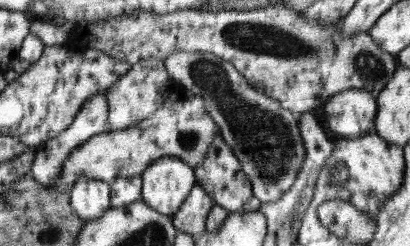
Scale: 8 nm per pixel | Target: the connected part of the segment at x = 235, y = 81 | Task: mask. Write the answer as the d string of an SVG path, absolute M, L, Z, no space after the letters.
M174 51L172 55L163 60L163 63L178 89L200 95L205 100L205 108L209 109L210 116L221 129L225 143L230 145L233 152L240 157L244 171L248 173L249 180L252 180L257 199L265 204L276 201L286 193L298 175L298 160L306 154L297 115L286 110L278 101L264 92L254 89L233 64L215 54Z

